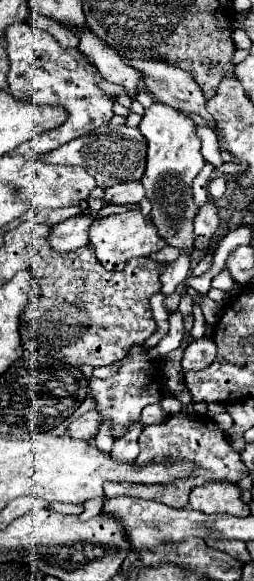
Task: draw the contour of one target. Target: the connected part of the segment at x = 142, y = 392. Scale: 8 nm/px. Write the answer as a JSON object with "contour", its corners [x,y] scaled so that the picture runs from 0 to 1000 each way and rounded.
{"contour":[[[520,594],[512,608],[496,608],[496,614],[472,621],[465,639],[425,652],[354,652],[346,670],[378,690],[386,711],[402,714],[394,728],[433,731],[433,749],[449,756],[480,752],[504,742],[504,735],[551,721],[551,711],[575,697],[622,694],[654,676],[638,642],[622,628],[598,625],[598,614],[583,601],[567,601],[567,594]]]}

